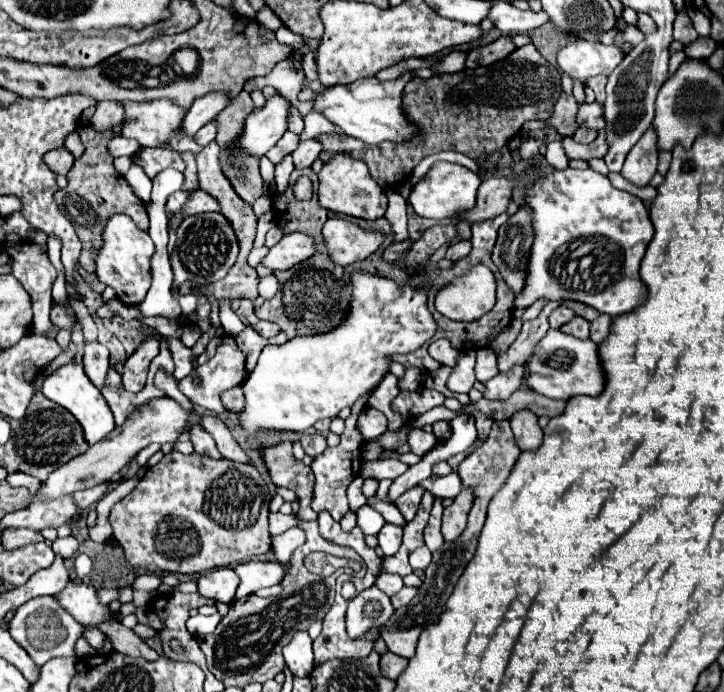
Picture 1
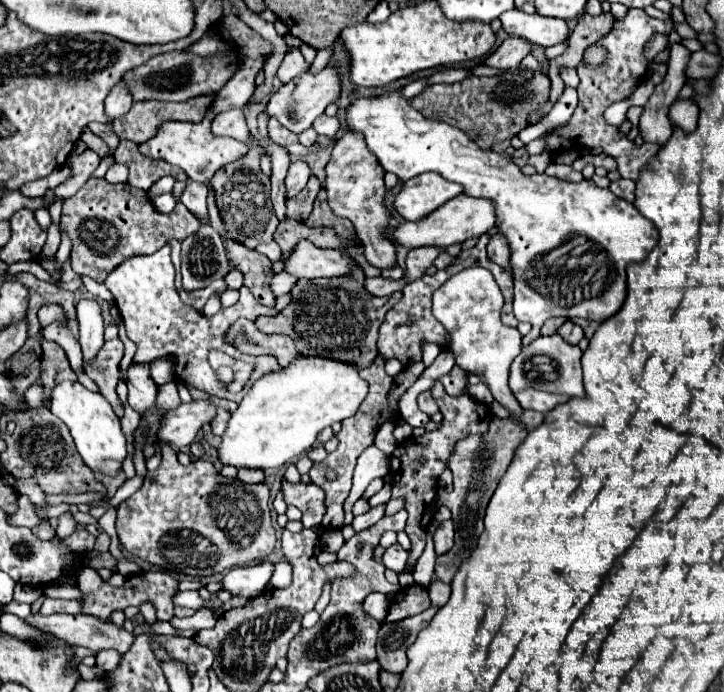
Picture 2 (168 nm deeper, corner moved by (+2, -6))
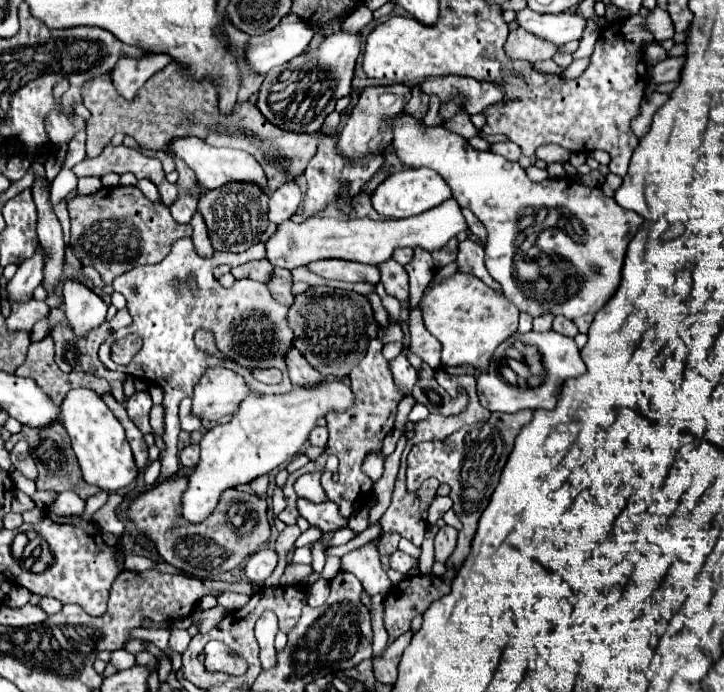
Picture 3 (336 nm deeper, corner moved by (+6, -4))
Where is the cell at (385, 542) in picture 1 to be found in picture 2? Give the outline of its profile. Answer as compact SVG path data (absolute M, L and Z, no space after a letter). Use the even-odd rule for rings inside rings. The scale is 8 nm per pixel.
M394 544L394 546L390 546L388 550L386 550L386 554L384 554L384 566L386 568L390 568L390 570L394 570L394 572L404 572L406 570L406 562L408 562L408 552L400 546L400 544Z

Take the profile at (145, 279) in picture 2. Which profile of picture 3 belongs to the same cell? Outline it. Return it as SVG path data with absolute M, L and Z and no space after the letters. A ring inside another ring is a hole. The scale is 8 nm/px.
M180 238L172 244L168 256L158 262L158 264L148 264L148 266L136 266L130 272L120 274L114 278L112 288L116 292L122 292L126 302L128 302L128 312L132 316L132 326L124 330L126 334L136 332L142 338L142 348L140 352L132 358L128 366L120 366L118 370L124 374L130 374L134 378L142 380L152 380L164 390L164 408L166 408L166 450L160 454L162 460L162 470L160 478L172 476L178 470L178 432L180 432L180 422L178 422L178 404L184 396L192 396L192 390L196 382L202 378L202 374L212 368L212 366L226 366L242 374L244 378L250 378L246 368L268 368L274 366L284 374L284 380L276 386L266 386L262 390L266 392L288 392L292 388L288 380L288 372L282 360L282 352L286 352L288 346L292 346L292 332L286 326L286 306L274 302L270 296L266 284L254 280L236 280L232 290L224 290L218 280L212 276L214 268L218 264L228 264L228 266L238 266L250 260L258 260L266 256L266 248L262 242L250 246L248 250L240 254L232 252L218 252L214 250L212 258L202 258L198 256L192 238ZM188 274L196 276L196 282L200 286L200 298L194 298L192 292L186 288L184 282L180 282L182 292L176 294L172 290L172 280L180 278L186 280ZM196 330L210 330L216 340L216 348L230 356L234 362L224 362L214 356L202 354L194 346L194 332Z

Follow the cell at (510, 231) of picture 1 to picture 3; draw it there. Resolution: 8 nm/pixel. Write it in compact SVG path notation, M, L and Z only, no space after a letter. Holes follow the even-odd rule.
M462 210L462 212L464 212L464 218L466 218L466 222L468 222L470 232L472 232L474 236L478 236L478 244L480 244L482 248L486 248L486 228L484 228L484 224L482 224L470 210Z

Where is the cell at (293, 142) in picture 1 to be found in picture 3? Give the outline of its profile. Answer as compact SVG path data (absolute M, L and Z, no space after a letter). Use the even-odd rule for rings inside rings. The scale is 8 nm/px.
M454 198L430 208L418 216L402 218L402 220L370 220L370 218L350 218L350 220L336 220L336 218L308 218L304 222L284 220L276 234L266 242L266 258L272 266L278 268L296 268L306 266L308 262L320 258L342 258L362 264L380 264L392 256L396 248L422 248L426 252L434 252L448 244L458 232L468 230L464 214Z

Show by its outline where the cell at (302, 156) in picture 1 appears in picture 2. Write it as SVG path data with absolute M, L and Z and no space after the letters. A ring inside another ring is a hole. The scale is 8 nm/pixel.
M294 162L294 164L290 164L288 176L286 176L286 180L284 180L286 198L298 196L298 192L306 186L308 178L310 178L310 168L308 168L308 164L304 164L304 162Z

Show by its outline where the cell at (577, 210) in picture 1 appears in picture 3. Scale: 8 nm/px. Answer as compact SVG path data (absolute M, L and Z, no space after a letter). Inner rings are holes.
M408 112L384 118L382 126L392 130L392 148L404 166L426 166L436 170L450 186L452 196L460 204L460 208L470 208L476 214L476 218L486 226L486 268L494 276L494 280L502 284L504 296L520 312L526 312L532 318L550 312L562 314L572 320L584 314L596 314L598 310L602 310L602 306L606 306L606 300L610 300L616 294L624 254L630 240L644 224L642 216L638 216L632 210L624 210L616 204L614 198L604 196L600 188L588 188L584 184L568 182L564 178L546 178L542 182L532 182L518 162L510 162L494 152L480 152L472 148L468 140L460 134L454 134L444 126L426 126L422 120L414 118ZM530 242L546 254L540 254L536 260L530 260L538 266L538 276L518 276L518 256L526 256L524 244Z

